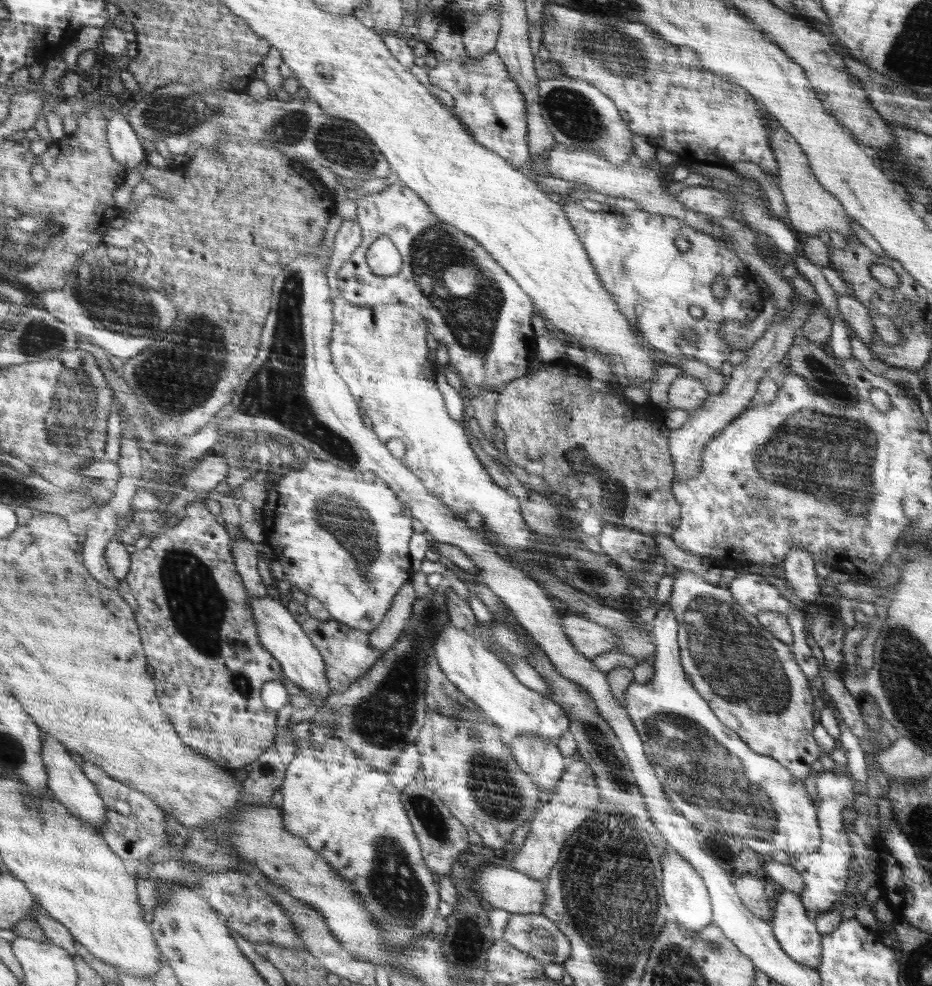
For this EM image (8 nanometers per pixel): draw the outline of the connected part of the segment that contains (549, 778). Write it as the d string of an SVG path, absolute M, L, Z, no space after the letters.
M528 736L508 740L520 768L536 782L540 792L553 795L568 762L558 745L554 741Z

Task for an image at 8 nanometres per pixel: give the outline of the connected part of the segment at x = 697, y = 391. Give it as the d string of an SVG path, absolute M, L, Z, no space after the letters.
M679 375L668 392L669 406L674 409L693 411L710 395L700 379L692 375Z

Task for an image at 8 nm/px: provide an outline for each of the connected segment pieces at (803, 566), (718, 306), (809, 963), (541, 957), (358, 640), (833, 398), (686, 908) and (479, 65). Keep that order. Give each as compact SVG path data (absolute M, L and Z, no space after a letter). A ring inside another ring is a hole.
M796 546L791 548L783 562L784 580L788 588L794 590L805 603L814 604L821 595L821 588L812 556L804 548Z
M565 200L564 212L583 241L588 257L595 265L604 287L615 297L616 303L620 304L620 310L628 320L632 320L632 324L640 332L640 340L652 344L652 348L662 352L671 361L682 358L696 359L712 368L722 368L723 362L731 353L731 348L720 335L720 328L727 322L750 324L758 318L764 306L763 296L755 282L755 274L746 264L742 264L733 250L726 248L722 241L716 241L714 237L707 236L707 233L698 232L676 217L651 214L641 208L626 216L614 208L609 212L593 212L582 207L581 203ZM676 238L683 238L688 242L688 252L678 250ZM716 278L726 280L726 297L722 301L714 297L711 289ZM690 306L700 306L704 310L702 318L693 318L690 315ZM686 326L697 331L694 341L684 340L680 336Z
M780 890L773 900L772 906L773 918L770 923L782 950L798 964L812 969L818 968L820 961L822 961L821 934L816 930L816 924L808 918L807 910L804 908L800 895L792 892L792 890Z
M511 913L501 935L514 948L535 957L544 966L562 965L570 958L570 939L542 913Z
M294 599L288 602L286 607L306 633L314 641L315 648L323 656L327 664L328 687L331 691L344 691L362 678L367 671L370 671L375 664L382 660L383 654L376 652L370 644L370 634L361 632L359 629L351 628L342 622L331 619L330 621L315 620L308 612L305 605Z
M801 330L796 331L795 342L786 354L787 370L785 372L802 376L808 382L809 388L833 406L850 408L858 400L858 392L854 381L848 377L848 373L840 367L840 363L836 363L834 358L835 356L830 356L824 351L823 346L810 342Z
M673 849L672 852L661 855L661 858L664 858L660 862L664 864L664 900L666 900L666 904L676 908L678 924L684 924L684 928L690 928L694 932L700 932L702 928L706 928L706 925L712 923L711 900L706 885L690 862Z
M449 20L440 24L429 52L434 52L437 64L431 68L429 80L438 90L447 90L454 98L453 112L460 118L475 140L491 152L499 153L516 168L530 158L526 144L526 105L518 84L510 78L502 58L494 50L480 58L468 56L462 29L463 21Z

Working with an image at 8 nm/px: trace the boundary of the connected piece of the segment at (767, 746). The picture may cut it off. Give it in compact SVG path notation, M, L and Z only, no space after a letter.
M676 570L673 588L668 602L675 613L679 631L679 656L683 669L692 678L692 684L710 702L715 716L730 728L757 753L763 753L780 761L793 774L796 762L808 764L808 744L812 758L824 756L824 750L812 740L808 742L808 714L812 714L812 692L806 673L795 660L791 646L763 628L756 615L735 601L734 594L726 585L712 585L694 572Z

